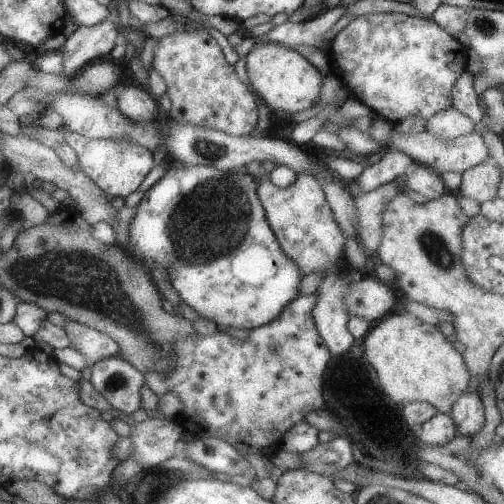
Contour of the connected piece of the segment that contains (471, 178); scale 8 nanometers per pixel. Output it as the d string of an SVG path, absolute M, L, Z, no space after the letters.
M487 160L461 172L457 194L481 204L496 197L500 180L501 168Z

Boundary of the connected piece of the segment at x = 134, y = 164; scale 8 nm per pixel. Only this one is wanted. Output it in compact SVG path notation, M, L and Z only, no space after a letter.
M68 130L63 134L63 140L71 147L71 150L76 154L76 158L79 162L79 167L83 171L83 174L95 183L95 186L99 187L110 199L121 198L125 199L128 194L131 194L134 190L139 188L139 183L147 176L147 173L153 168L153 158L151 151L143 146L137 146L133 142L127 142L123 138L87 138L85 135L80 135Z

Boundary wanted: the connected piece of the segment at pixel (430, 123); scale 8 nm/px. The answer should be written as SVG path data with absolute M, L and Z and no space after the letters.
M449 106L445 110L431 115L431 118L425 122L424 130L437 138L451 140L473 132L473 128L476 127L470 118L461 114L459 110L455 110L453 106Z

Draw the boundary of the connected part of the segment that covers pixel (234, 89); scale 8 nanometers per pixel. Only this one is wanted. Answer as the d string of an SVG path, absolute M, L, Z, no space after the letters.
M206 29L157 37L150 65L166 84L166 93L171 102L169 118L177 124L201 126L227 136L253 133L257 122L257 102L248 85L237 78L234 66L225 62L221 48Z

